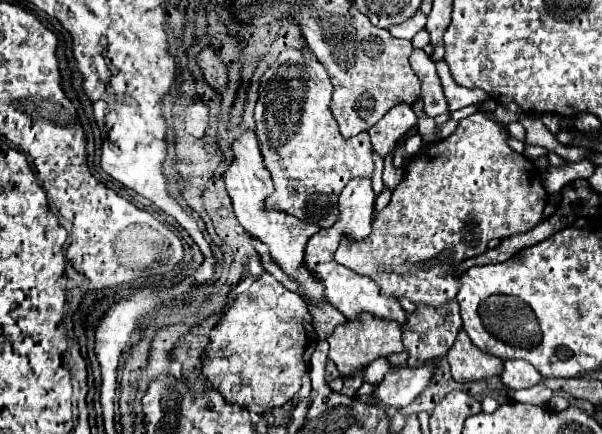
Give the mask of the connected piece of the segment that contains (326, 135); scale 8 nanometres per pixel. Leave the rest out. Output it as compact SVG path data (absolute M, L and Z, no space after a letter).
M309 47L285 49L263 73L253 113L263 163L275 187L263 207L285 211L321 229L335 223L337 197L343 187L355 177L371 177L375 169L367 133L353 139L341 137L333 115L329 115L331 93L329 75Z

